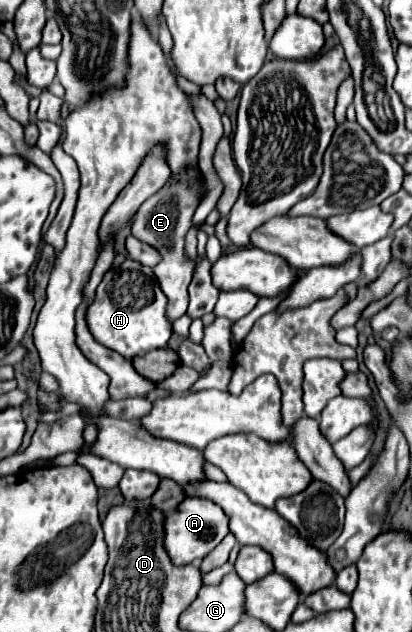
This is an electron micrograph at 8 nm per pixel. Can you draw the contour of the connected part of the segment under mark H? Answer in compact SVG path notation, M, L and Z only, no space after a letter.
M126 260L118 270L106 272L96 290L96 300L88 310L88 328L94 338L110 350L132 360L150 350L164 348L172 336L172 320L166 316L168 298L160 290L160 284L152 268Z

